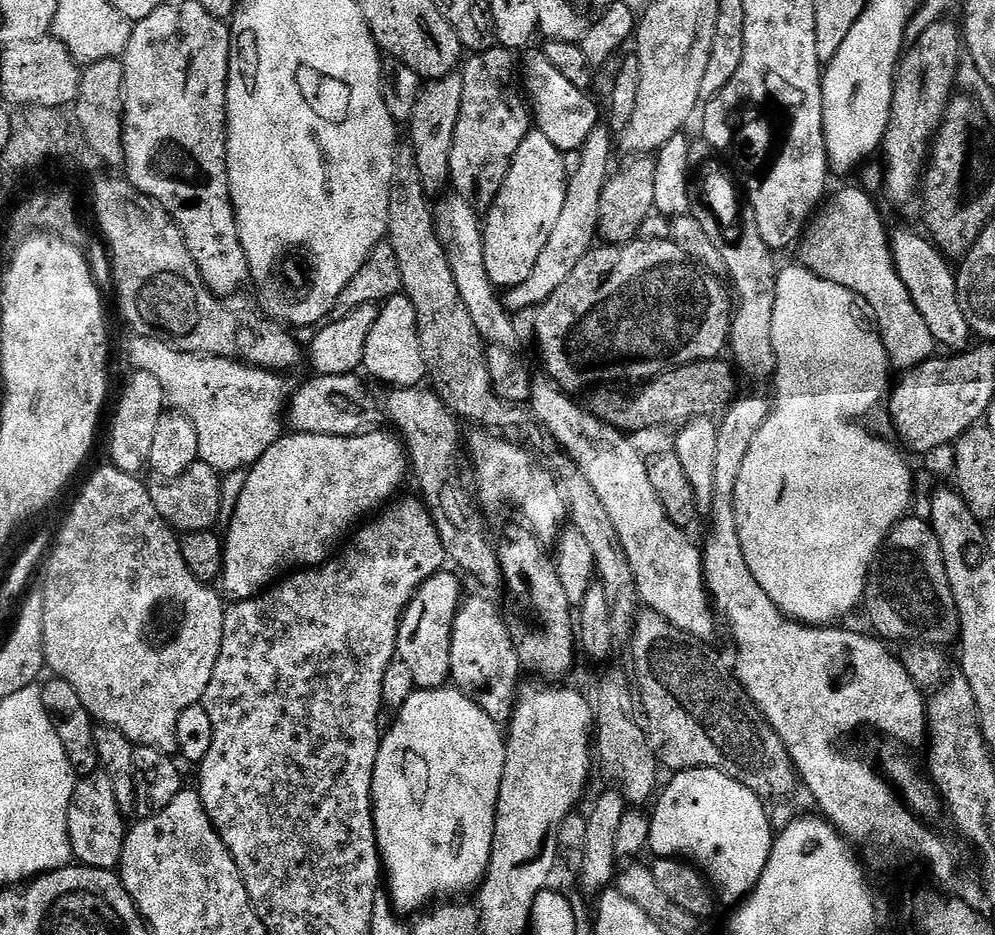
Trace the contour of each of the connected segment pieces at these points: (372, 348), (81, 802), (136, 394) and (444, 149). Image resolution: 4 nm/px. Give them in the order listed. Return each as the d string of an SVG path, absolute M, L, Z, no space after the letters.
M406 295L391 296L380 308L378 322L366 344L363 371L392 388L415 388L425 383L429 375L420 341L418 314L414 302Z
M104 770L77 779L76 789L70 798L68 833L73 857L85 868L119 869L129 825L124 824L124 812L120 809L120 796L116 788L117 781L111 780Z
M139 370L133 373L120 396L120 405L112 416L111 463L123 472L140 474L143 473L143 468L149 467L150 450L154 446L154 429L166 411L166 397L154 374Z
M463 75L443 76L440 80L428 80L421 87L420 97L414 106L410 121L412 140L418 170L422 173L424 188L429 194L443 193L450 184L450 146L454 146L454 126L458 126L458 110L462 110Z

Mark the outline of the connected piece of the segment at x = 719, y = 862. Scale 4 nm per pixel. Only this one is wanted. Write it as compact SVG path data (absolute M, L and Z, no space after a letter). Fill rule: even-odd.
M686 768L673 776L676 777L665 788L663 785L655 801L656 809L650 812L652 825L648 848L653 852L651 855L656 858L683 858L699 866L705 877L719 891L720 888L724 891L726 899L739 902L747 898L758 886L772 854L774 828L772 832L773 821L769 809L768 812L764 809L765 801L738 782L735 776L719 772L716 768Z

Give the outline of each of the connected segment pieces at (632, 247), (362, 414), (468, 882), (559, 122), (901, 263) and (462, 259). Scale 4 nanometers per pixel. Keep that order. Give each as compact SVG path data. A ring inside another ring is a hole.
M637 238L637 239L635 239L635 240L631 240L631 241L630 241L630 242L629 242L629 243L628 243L628 244L604 244L604 245L603 245L603 246L596 246L596 247L593 247L593 249L592 249L592 251L591 251L591 252L587 252L587 253L586 253L586 255L584 255L584 257L583 257L583 258L582 258L582 262L578 262L578 266L574 266L574 271L573 271L573 272L572 272L572 273L571 273L571 274L570 274L570 278L566 278L566 282L562 282L562 286L558 286L558 290L554 290L554 294L550 294L550 298L549 298L549 299L548 299L548 300L547 300L547 302L545 302L545 304L541 304L541 305L540 305L540 307L539 307L539 308L537 308L537 309L535 309L535 312L534 312L534 316L536 316L536 344L537 344L537 346L538 346L538 347L540 347L540 360L541 360L541 362L542 362L542 363L544 363L544 368L545 368L545 370L546 370L546 371L548 371L548 372L545 372L545 373L547 373L547 375L548 375L548 376L549 376L549 377L551 377L551 379L553 379L553 380L555 380L555 381L556 381L556 383L557 383L557 384L559 384L559 385L560 385L560 387L561 387L561 388L563 388L563 389L564 389L564 391L565 391L565 392L567 392L567 393L569 393L569 394L577 394L577 393L576 393L576 392L580 392L580 391L582 391L582 390L583 390L583 388L592 388L592 387L594 387L594 386L595 386L595 384L612 384L612 383L614 383L614 382L615 382L615 380L640 380L640 381L639 381L639 382L644 382L644 381L647 381L647 380L648 380L648 379L649 379L649 378L651 378L651 377L654 377L654 376L659 376L659 375L660 375L660 373L661 373L661 372L666 372L666 371L668 371L668 369L669 369L669 368L678 368L678 367L680 367L680 365L682 365L682 364L692 364L692 363L694 363L694 362L695 362L695 360L715 360L715 359L717 359L717 357L719 357L719 356L720 356L720 355L721 355L721 353L723 353L723 352L720 352L720 351L722 351L722 350L723 350L723 348L724 348L724 351L725 351L725 349L727 349L727 348L728 348L728 347L729 347L729 344L730 344L730 333L731 333L731 330L732 330L732 318L733 318L733 315L734 315L734 300L733 300L733 297L732 297L732 296L731 296L731 295L730 295L730 292L729 292L729 289L728 289L728 288L727 288L727 287L726 287L726 284L725 284L725 288L726 288L726 289L724 289L724 284L723 284L723 282L722 282L722 281L720 281L720 280L719 280L719 278L718 278L718 277L716 277L716 276L719 276L719 275L717 275L717 273L716 273L716 272L715 272L715 271L712 271L712 270L709 270L709 269L707 269L707 268L705 268L705 267L704 267L704 265L703 265L703 264L701 264L701 263L699 263L699 262L697 262L697 261L696 261L696 260L695 260L695 259L693 259L693 257L692 257L692 256L691 256L691 255L689 255L689 253L687 253L687 252L683 252L683 250L682 250L682 249L681 249L681 248L680 248L680 247L678 247L678 245L676 245L676 244L675 244L675 242L674 242L674 241L673 241L673 240L672 240L672 239L671 239L671 238L667 238L667 239L643 239L643 238Z
M313 375L300 389L293 391L286 409L286 420L293 433L319 436L358 436L380 420L380 404L376 396L359 380L359 375Z
M455 686L418 690L395 716L392 729L387 729L380 741L372 780L372 817L391 899L401 913L419 913L441 898L460 898L471 888L479 889L488 873L508 745L501 725L467 692Z
M543 51L531 52L526 54L529 55L525 62L523 59L522 76L537 131L544 133L560 152L565 154L578 152L583 148L586 138L599 127L602 112L600 116L597 104L588 96L590 94L574 86L568 78L559 73Z
M900 228L896 233L893 231L890 239L896 270L906 284L914 305L926 321L935 343L941 349L951 350L953 353L965 351L970 344L968 339L973 339L974 333L960 305L956 273L953 265L948 265L951 264L949 257L927 235L919 236L912 228Z
M459 194L445 195L439 205L434 208L436 230L444 241L448 251L448 261L454 270L454 282L458 292L462 294L462 302L470 310L470 318L474 318L474 326L478 326L478 334L485 345L506 346L519 349L520 332L516 329L513 313L505 306L501 293L491 278L486 274L486 258L484 257L484 226L481 213L475 204L466 196ZM480 215L480 216L479 216Z

